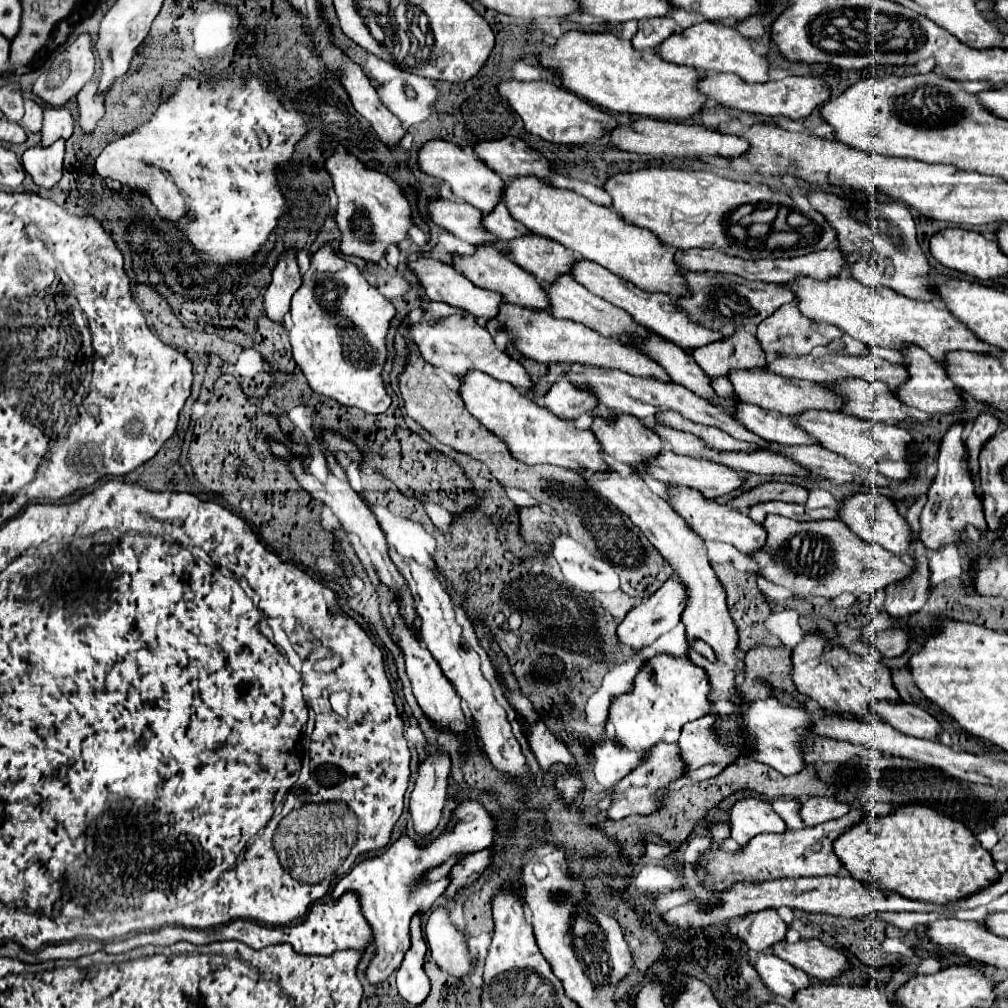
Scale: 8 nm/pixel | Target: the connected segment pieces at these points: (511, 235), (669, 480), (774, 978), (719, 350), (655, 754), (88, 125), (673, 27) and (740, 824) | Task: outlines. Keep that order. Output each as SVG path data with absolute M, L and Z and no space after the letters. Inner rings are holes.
M498 204L498 208L496 208L494 212L486 214L486 216L484 216L484 224L486 224L486 228L488 228L490 232L494 232L494 236L502 238L504 242L510 242L510 240L514 240L514 238L520 238L520 236L530 234L530 230L528 230L524 224L516 222L516 220L510 216L506 204Z
M662 452L650 474L664 484L694 488L708 500L730 494L744 484L744 478L726 466L712 464L710 460L692 460L690 456L674 456L674 452Z
M758 954L754 968L758 970L766 988L786 1000L792 1000L798 990L810 986L810 978L806 976L806 972L794 968L792 964L774 954Z
M742 328L726 344L710 344L694 350L694 360L698 360L698 366L710 378L728 376L734 370L758 370L768 364L758 340Z
M656 744L652 746L648 752L646 752L646 762L636 768L634 772L630 772L626 778L622 778L610 792L610 808L604 812L606 818L610 820L622 820L626 816L632 816L632 814L652 814L656 812L662 804L660 804L660 796L662 796L662 790L680 780L682 776L686 774L686 764L680 756L680 748L678 744ZM616 794L624 794L622 800L616 800L614 796Z
M92 80L90 84L86 84L86 88L82 88L82 92L76 96L78 120L84 134L92 134L98 120L104 116L104 104L102 104L104 96L94 96L94 84L98 84L98 80Z
M670 16L646 18L638 22L638 34L632 38L632 44L638 50L654 50L674 32L680 32L680 26Z
M756 798L736 802L736 806L730 812L730 824L730 836L742 848L760 832L786 832L784 820L772 810L772 806Z

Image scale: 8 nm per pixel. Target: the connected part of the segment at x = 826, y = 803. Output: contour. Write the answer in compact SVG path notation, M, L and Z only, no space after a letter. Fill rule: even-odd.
M806 798L800 802L800 816L808 826L818 826L828 820L842 818L850 812L850 804L834 798Z

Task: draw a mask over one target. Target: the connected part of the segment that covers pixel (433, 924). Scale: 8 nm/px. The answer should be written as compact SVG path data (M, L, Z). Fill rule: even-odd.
M438 906L428 916L424 934L426 934L426 944L430 948L432 960L440 970L444 970L456 980L462 980L464 976L470 974L474 960L466 944L464 932L454 926L444 906Z

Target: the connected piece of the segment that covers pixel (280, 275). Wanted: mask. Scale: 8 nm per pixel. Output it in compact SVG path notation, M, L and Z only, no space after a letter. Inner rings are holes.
M282 256L274 268L272 284L264 294L266 318L272 320L274 324L286 324L290 314L290 300L300 286L302 286L302 278L296 256L288 256L288 258Z

